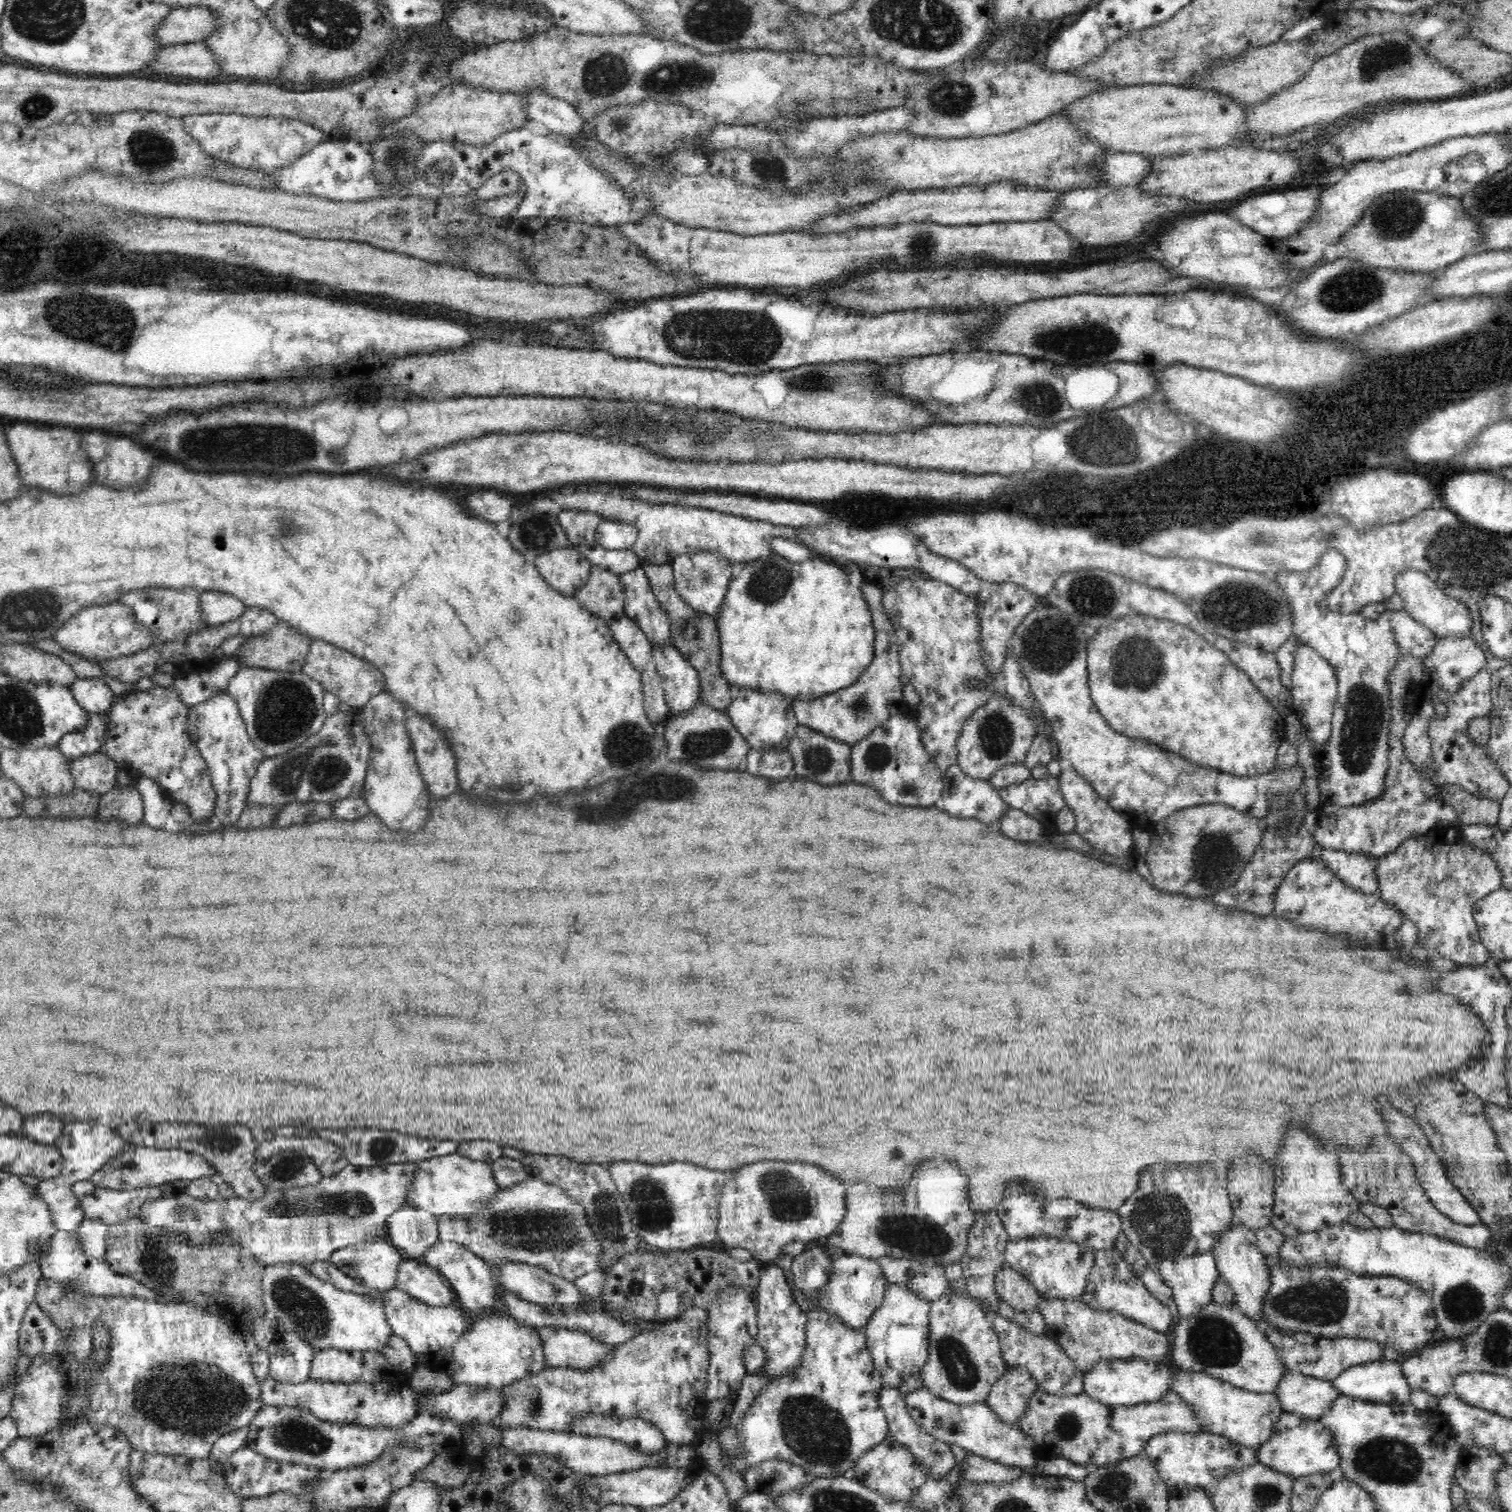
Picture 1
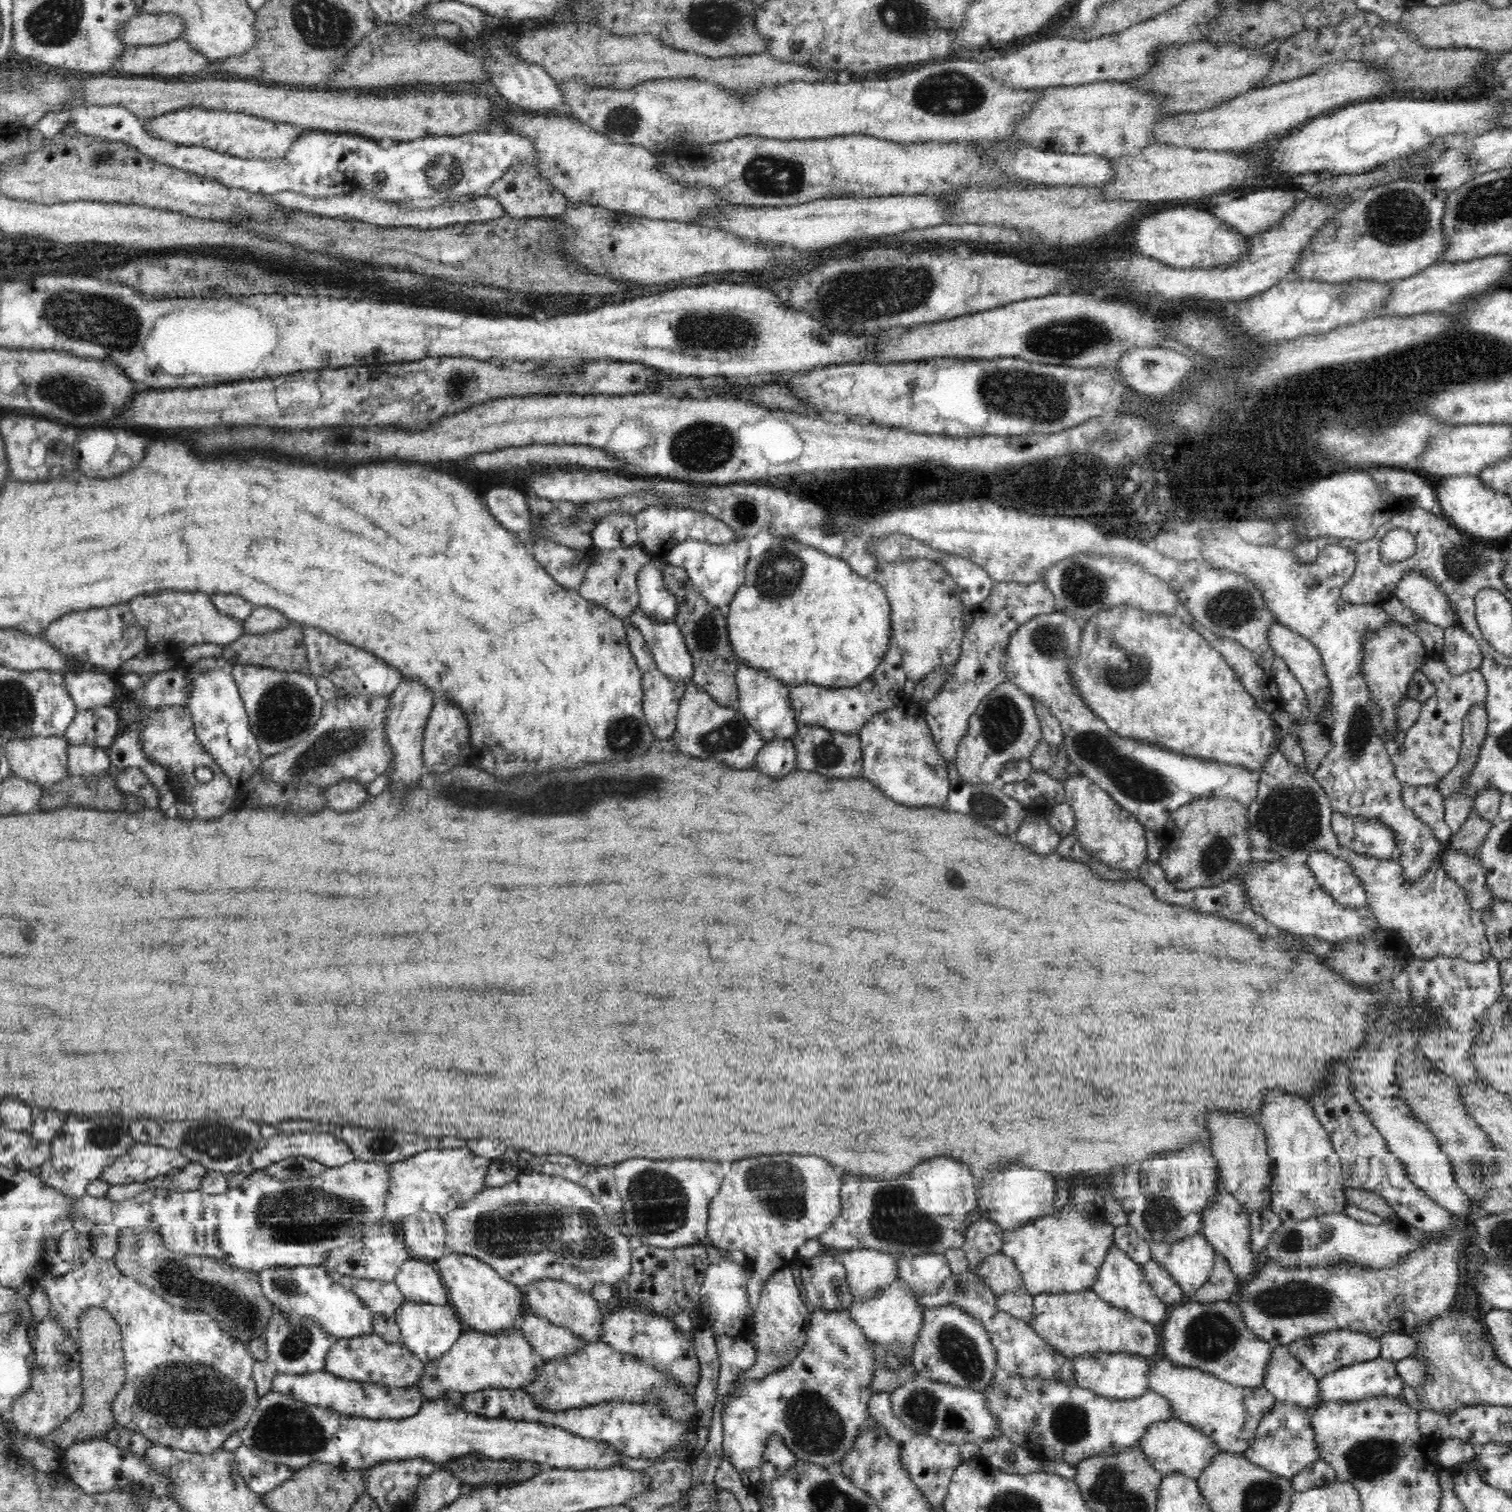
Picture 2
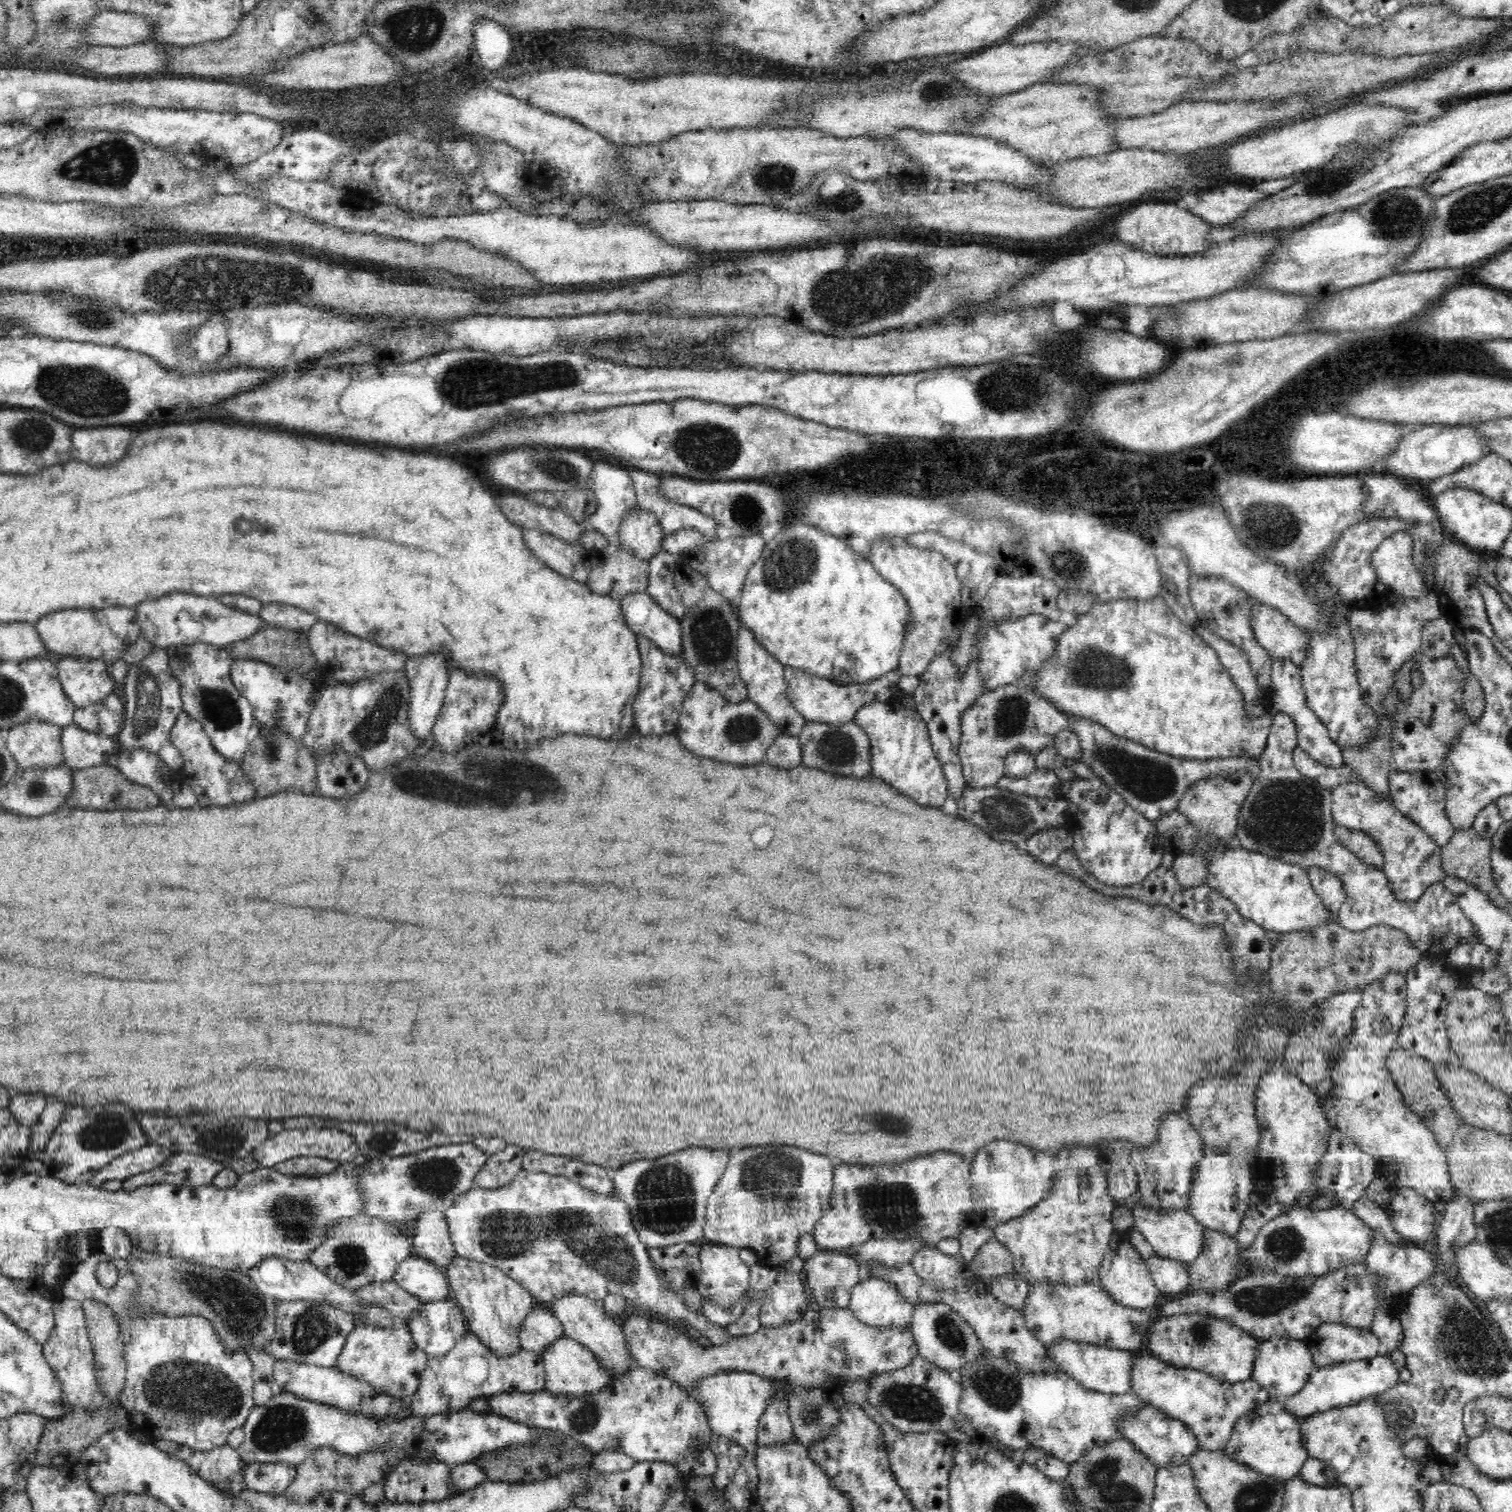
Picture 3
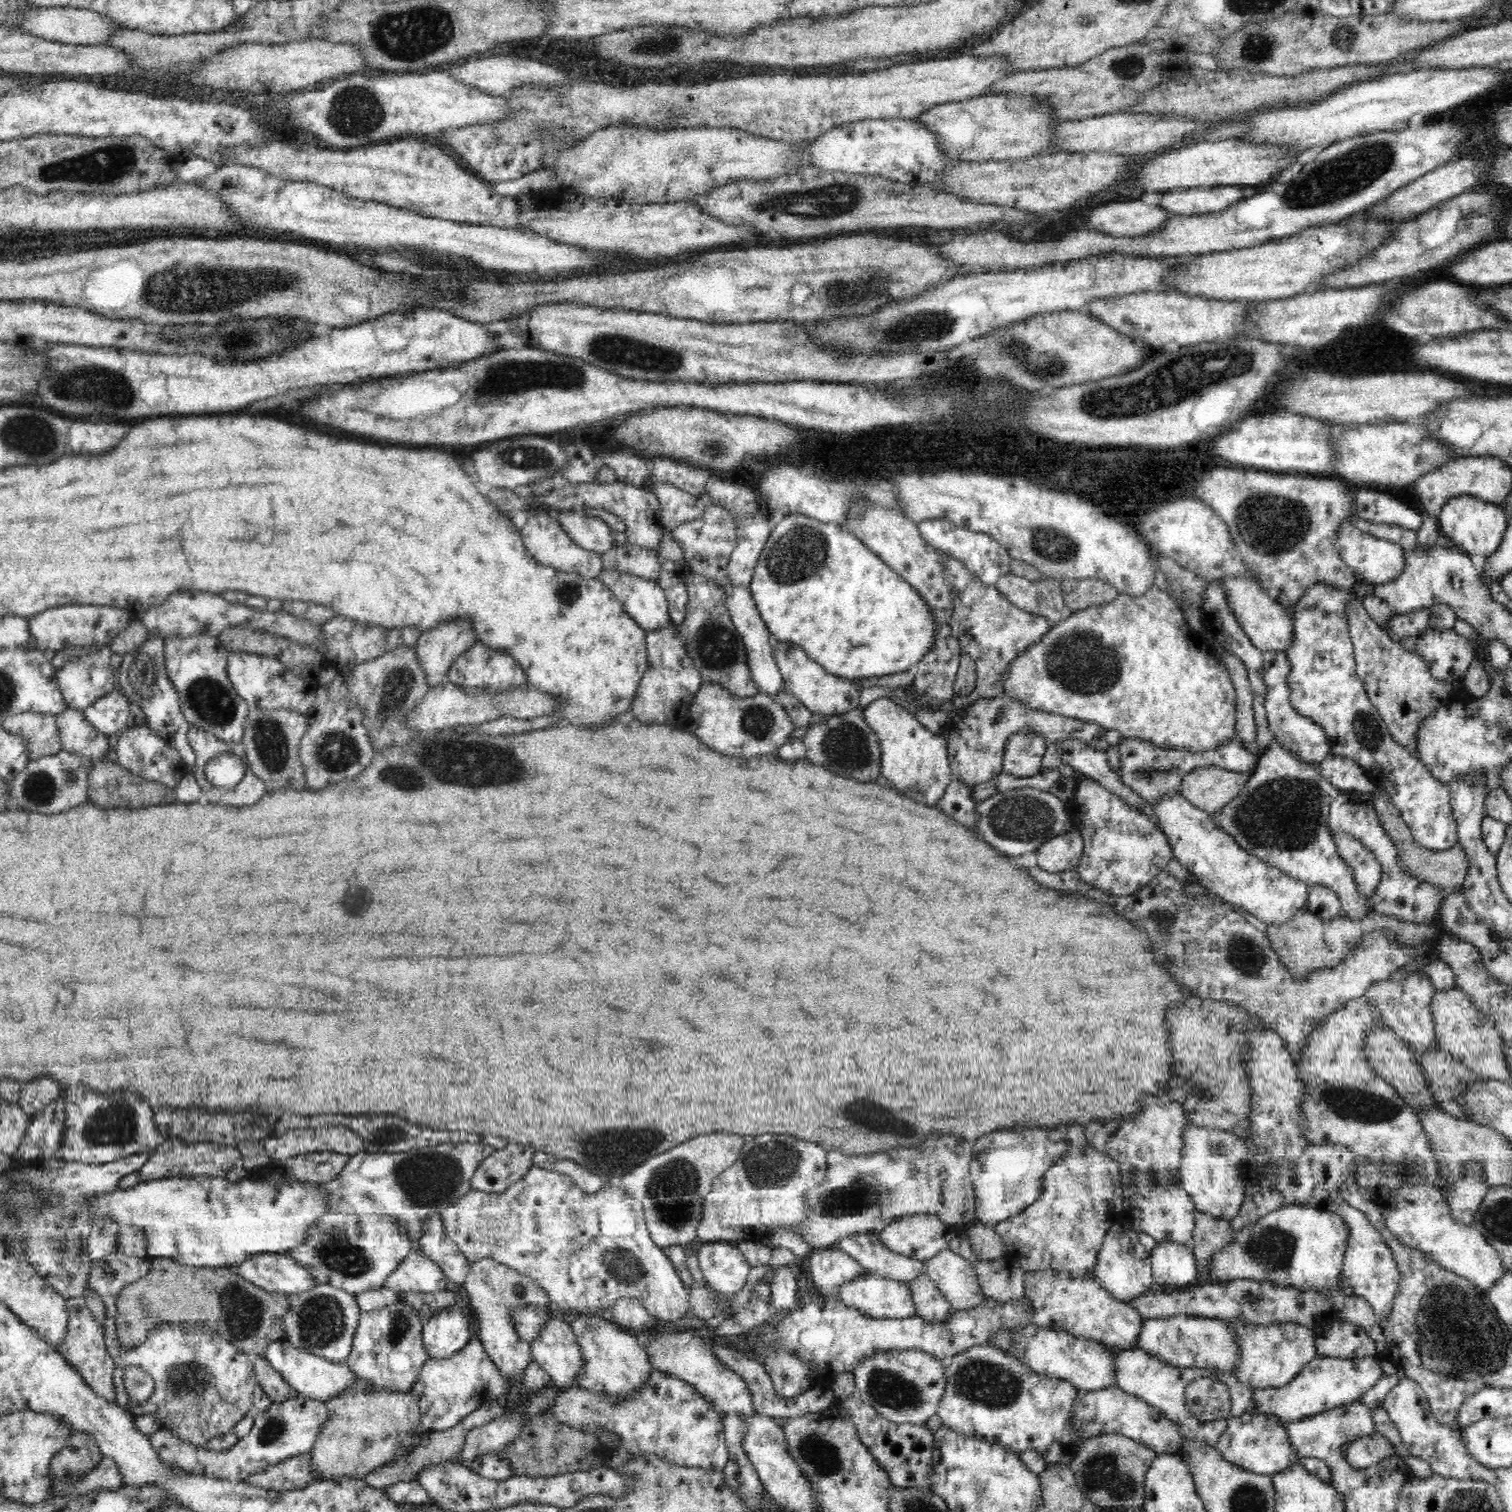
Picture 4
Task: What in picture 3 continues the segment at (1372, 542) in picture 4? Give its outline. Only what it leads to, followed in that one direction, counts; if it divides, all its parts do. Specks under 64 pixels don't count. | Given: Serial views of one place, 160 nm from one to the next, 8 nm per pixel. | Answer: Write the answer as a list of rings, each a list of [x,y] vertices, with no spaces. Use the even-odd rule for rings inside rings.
[[[1396,530],[1371,554],[1371,563],[1380,585],[1390,586],[1392,592],[1406,599],[1421,599],[1430,588],[1414,567],[1412,551],[1408,531]]]

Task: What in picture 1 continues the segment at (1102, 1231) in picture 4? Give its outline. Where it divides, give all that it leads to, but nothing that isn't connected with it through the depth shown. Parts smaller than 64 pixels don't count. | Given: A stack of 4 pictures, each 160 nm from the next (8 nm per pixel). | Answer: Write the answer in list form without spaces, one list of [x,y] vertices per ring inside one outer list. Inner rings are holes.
[[[1027,1238],[1008,1242],[1005,1262],[1008,1267],[1020,1271],[1044,1299],[1076,1300],[1084,1294],[1084,1286],[1090,1268],[1094,1266],[1095,1252],[1086,1245],[1059,1240],[1059,1238]]]

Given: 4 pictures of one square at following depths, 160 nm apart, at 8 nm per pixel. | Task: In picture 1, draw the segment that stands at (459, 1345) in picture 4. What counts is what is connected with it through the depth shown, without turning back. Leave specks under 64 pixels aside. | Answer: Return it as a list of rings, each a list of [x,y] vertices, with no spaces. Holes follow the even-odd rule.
[[[396,1287],[382,1291],[381,1299],[393,1334],[401,1336],[416,1354],[426,1355],[429,1362],[434,1354],[448,1354],[460,1337],[469,1330],[470,1319],[458,1304],[446,1307],[429,1306]]]

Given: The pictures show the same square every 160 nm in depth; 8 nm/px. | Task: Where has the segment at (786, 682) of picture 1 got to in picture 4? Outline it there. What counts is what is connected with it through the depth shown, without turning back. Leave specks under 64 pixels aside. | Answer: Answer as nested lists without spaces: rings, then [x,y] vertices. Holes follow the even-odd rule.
[[[803,514],[785,516],[771,532],[748,584],[774,643],[800,645],[825,671],[858,682],[904,672],[934,646],[936,622],[920,593],[844,527]]]

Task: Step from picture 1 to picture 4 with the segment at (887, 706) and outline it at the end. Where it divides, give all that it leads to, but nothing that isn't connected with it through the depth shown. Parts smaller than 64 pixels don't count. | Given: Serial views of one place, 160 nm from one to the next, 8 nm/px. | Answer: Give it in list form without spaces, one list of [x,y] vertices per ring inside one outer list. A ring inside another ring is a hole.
[[[774,643],[775,660],[785,680],[787,690],[804,705],[813,716],[832,717],[846,714],[861,707],[860,697],[864,684],[838,677],[825,671],[818,663],[808,658],[806,651],[794,643]]]

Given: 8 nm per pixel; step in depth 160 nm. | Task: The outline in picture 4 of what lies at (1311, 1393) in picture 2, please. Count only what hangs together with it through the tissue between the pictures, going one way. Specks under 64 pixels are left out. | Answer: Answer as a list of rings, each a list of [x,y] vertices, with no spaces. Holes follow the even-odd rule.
[[[1238,1321],[1230,1323],[1232,1323],[1232,1329],[1235,1329],[1236,1341],[1240,1350],[1240,1362],[1239,1369],[1235,1374],[1236,1378],[1254,1389],[1286,1386],[1289,1382],[1292,1382],[1293,1378],[1296,1378],[1297,1374],[1300,1374],[1301,1370],[1304,1370],[1309,1362],[1312,1362],[1313,1358],[1317,1357],[1314,1329],[1292,1323],[1288,1324],[1288,1334],[1272,1334],[1268,1330],[1274,1330],[1274,1328],[1266,1328],[1266,1325],[1254,1326],[1248,1325],[1248,1322]]]

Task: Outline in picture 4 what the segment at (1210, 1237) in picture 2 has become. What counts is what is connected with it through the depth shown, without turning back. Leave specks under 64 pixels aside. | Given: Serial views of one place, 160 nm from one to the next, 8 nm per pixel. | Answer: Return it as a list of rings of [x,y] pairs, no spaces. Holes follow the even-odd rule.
[[[1188,1122],[1181,1154],[1180,1179],[1195,1210],[1232,1222],[1246,1200],[1248,1188],[1259,1182],[1254,1177],[1254,1149],[1230,1131],[1208,1129]]]

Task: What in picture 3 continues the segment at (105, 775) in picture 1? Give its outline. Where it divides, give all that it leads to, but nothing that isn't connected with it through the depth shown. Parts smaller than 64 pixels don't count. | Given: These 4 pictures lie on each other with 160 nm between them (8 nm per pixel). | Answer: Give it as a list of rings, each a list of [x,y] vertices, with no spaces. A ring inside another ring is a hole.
[[[74,723],[62,729],[61,742],[65,764],[72,770],[104,765],[114,750],[111,737],[85,731]]]

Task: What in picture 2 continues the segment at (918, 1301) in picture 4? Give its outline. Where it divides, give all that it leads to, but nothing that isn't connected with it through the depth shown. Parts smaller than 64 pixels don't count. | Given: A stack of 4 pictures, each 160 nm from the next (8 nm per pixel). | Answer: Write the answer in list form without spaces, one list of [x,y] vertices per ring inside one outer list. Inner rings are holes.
[[[956,1306],[927,1308],[911,1364],[917,1374],[944,1385],[968,1387],[978,1392],[990,1386],[998,1369],[997,1354],[982,1321]]]

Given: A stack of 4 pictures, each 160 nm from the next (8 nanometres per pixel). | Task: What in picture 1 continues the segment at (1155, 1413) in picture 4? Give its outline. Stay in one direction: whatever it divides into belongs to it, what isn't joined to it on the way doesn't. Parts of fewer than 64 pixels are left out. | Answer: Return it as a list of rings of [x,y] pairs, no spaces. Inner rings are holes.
[[[1168,1431],[1150,1438],[1144,1449],[1152,1464],[1158,1469],[1160,1478],[1166,1486],[1188,1485],[1189,1487],[1206,1488],[1228,1473],[1235,1473],[1258,1462],[1257,1448],[1248,1448],[1232,1443],[1228,1438],[1212,1433],[1182,1433]]]

